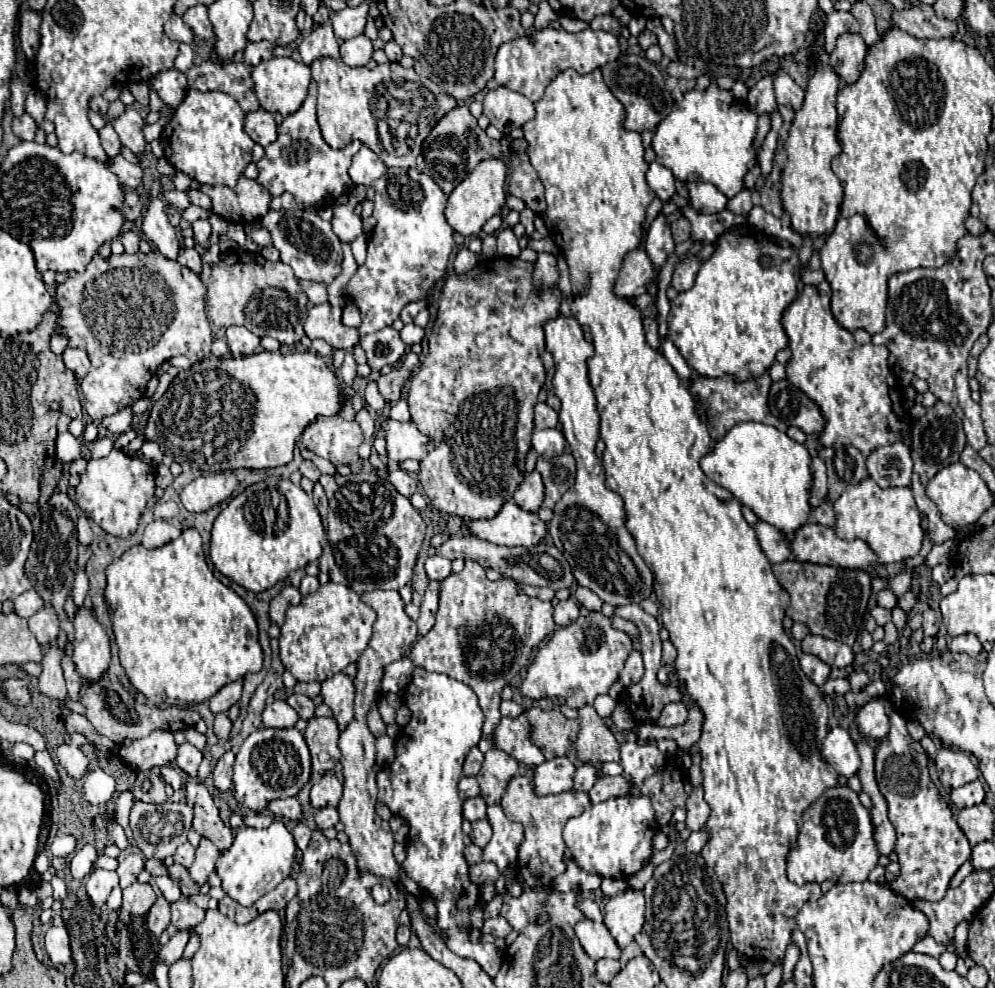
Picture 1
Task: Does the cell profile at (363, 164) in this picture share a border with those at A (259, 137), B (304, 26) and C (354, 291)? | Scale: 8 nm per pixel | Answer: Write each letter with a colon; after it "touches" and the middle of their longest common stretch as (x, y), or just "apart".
A: apart
B: apart
C: touches (379, 176)

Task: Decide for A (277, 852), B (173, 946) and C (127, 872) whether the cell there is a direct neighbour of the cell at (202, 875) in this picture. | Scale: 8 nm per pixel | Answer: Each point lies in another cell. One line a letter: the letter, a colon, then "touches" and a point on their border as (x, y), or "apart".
A: touches (215, 861)
B: apart
C: apart

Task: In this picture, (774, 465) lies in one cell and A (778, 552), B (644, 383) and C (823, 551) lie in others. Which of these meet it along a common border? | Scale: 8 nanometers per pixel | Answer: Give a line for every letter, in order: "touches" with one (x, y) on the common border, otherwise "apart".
A: touches (775, 526)
B: touches (714, 480)
C: touches (796, 529)

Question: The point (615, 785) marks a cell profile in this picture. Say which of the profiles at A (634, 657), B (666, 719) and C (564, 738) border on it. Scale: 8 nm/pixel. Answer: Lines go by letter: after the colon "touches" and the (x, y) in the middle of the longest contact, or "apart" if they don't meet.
A: apart
B: apart
C: apart

